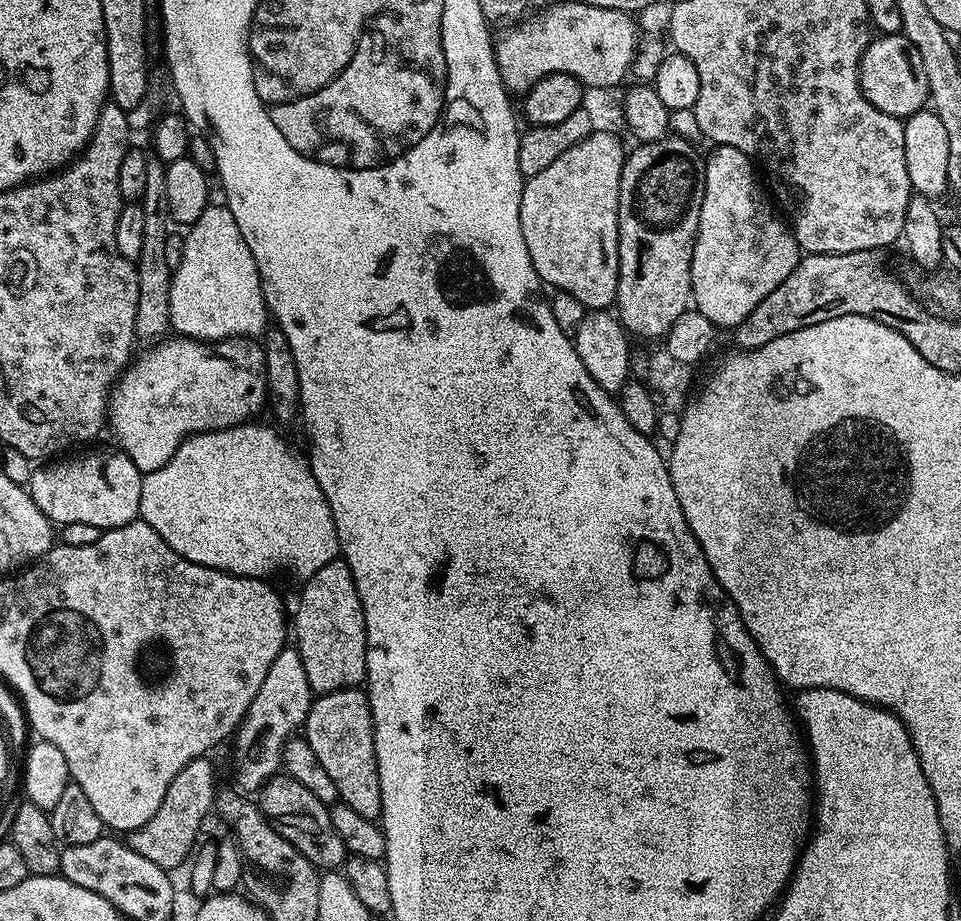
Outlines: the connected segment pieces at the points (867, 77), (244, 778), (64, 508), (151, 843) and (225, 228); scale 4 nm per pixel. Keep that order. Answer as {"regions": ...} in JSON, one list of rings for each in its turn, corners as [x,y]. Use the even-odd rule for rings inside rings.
{"regions":[[[[880,34],[869,39],[868,48],[860,59],[860,88],[871,104],[891,116],[907,118],[923,109],[929,103],[928,83],[926,69],[922,66],[922,54],[914,50],[914,42],[910,42],[902,34]]],[[[286,646],[274,658],[254,702],[246,710],[244,719],[234,733],[236,740],[236,784],[244,794],[256,794],[267,780],[281,771],[284,748],[303,729],[304,719],[312,705],[314,693],[306,682],[306,666],[302,666],[300,652],[295,646]]],[[[122,450],[92,452],[78,458],[52,460],[40,465],[30,476],[28,491],[40,512],[55,525],[89,523],[103,531],[126,525],[139,517],[143,473]]],[[[200,756],[192,760],[170,782],[166,790],[166,798],[162,798],[162,806],[158,806],[158,814],[146,822],[138,830],[127,833],[126,843],[142,858],[150,858],[154,866],[169,870],[187,861],[197,847],[196,835],[200,832],[200,823],[207,818],[208,812],[213,811],[214,801],[218,791],[216,785],[216,768],[211,764],[208,756]]],[[[209,203],[208,209],[187,229],[182,260],[170,282],[170,322],[175,335],[205,342],[260,338],[269,327],[270,313],[264,305],[254,254],[246,246],[234,214],[223,203]]]]}

